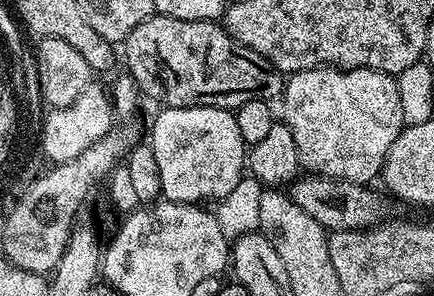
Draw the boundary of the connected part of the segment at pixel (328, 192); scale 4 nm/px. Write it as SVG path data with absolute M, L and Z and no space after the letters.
M307 173L296 178L287 193L303 211L312 215L313 219L330 232L368 229L382 224L388 216L388 198L381 191L380 194L371 190L370 186L354 184L351 181L333 180L331 177Z

